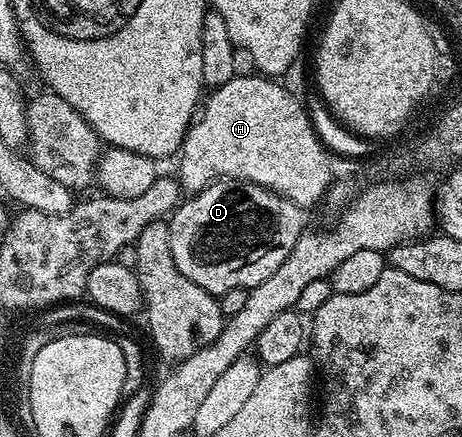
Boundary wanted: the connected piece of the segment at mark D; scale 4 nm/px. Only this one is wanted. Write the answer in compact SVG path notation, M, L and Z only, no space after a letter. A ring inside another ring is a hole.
M216 180L205 190L184 199L171 212L169 227L173 262L177 262L177 270L181 270L189 282L201 286L216 298L234 288L253 289L265 282L285 258L289 258L293 246L297 246L297 238L301 238L305 231L303 216L304 209L265 186L250 184L247 180Z

